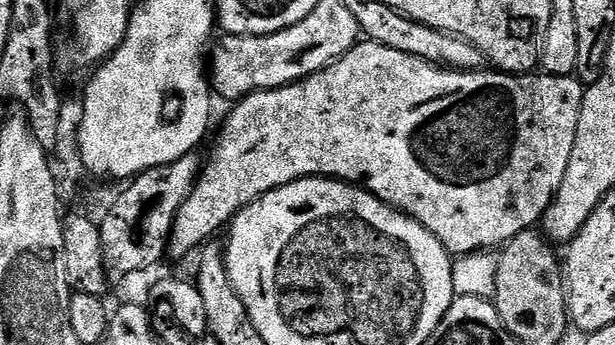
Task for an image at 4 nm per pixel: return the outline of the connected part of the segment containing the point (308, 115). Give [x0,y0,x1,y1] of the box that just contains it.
[167,40,585,258]

